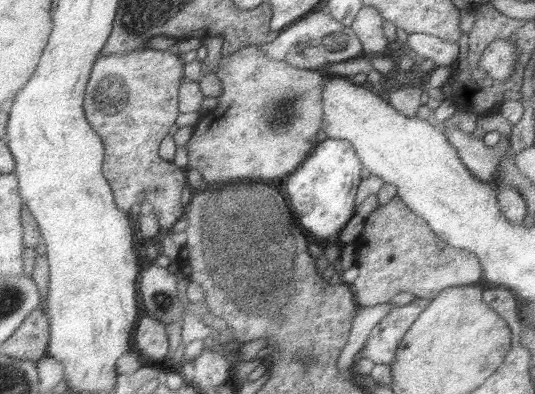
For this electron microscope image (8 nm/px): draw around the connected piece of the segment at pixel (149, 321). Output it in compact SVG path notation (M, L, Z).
M150 314L140 318L134 330L132 346L140 358L150 358L150 362L162 362L170 356L168 326Z

